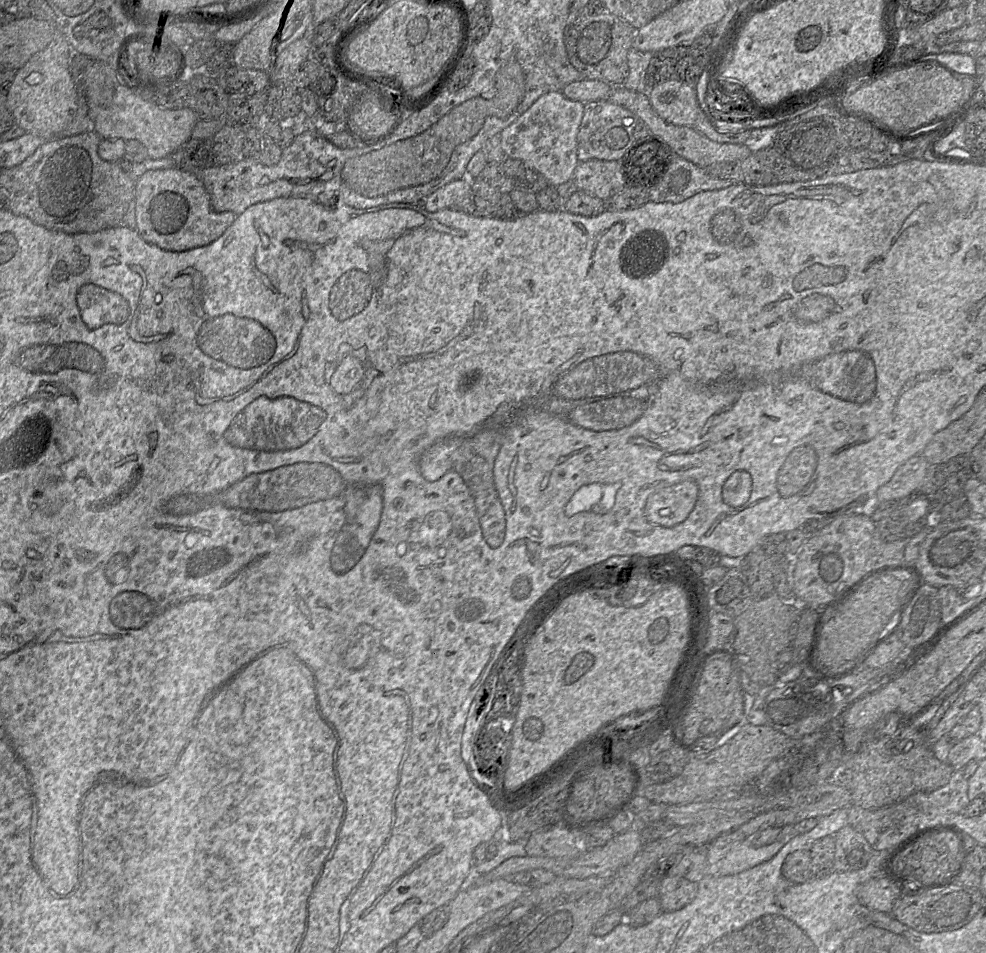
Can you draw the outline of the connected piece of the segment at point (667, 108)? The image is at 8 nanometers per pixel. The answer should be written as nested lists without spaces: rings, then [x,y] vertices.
[[[668,79],[647,91],[656,113],[676,126],[694,127],[699,104],[695,88],[677,80]]]

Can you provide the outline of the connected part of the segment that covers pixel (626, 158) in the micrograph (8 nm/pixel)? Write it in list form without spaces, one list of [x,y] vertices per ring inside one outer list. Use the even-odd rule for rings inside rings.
[[[650,137],[636,141],[619,161],[626,187],[651,187],[671,164],[671,149]]]

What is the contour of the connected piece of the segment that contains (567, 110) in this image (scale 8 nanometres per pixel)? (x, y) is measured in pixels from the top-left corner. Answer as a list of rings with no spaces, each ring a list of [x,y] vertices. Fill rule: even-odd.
[[[561,91],[542,95],[526,112],[500,133],[501,147],[507,157],[523,161],[529,169],[542,174],[548,186],[557,187],[573,180],[579,164],[577,136],[584,114],[584,103],[573,101]]]

